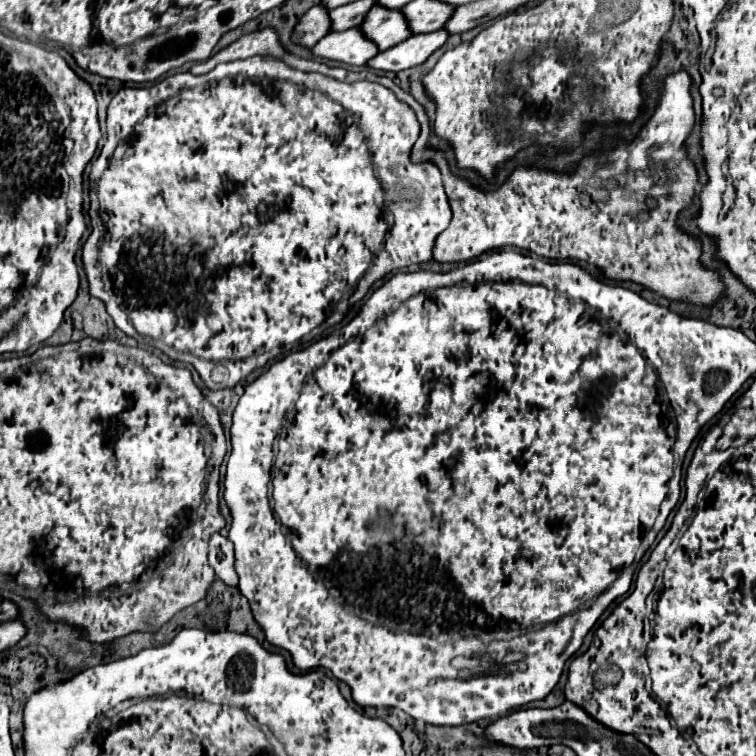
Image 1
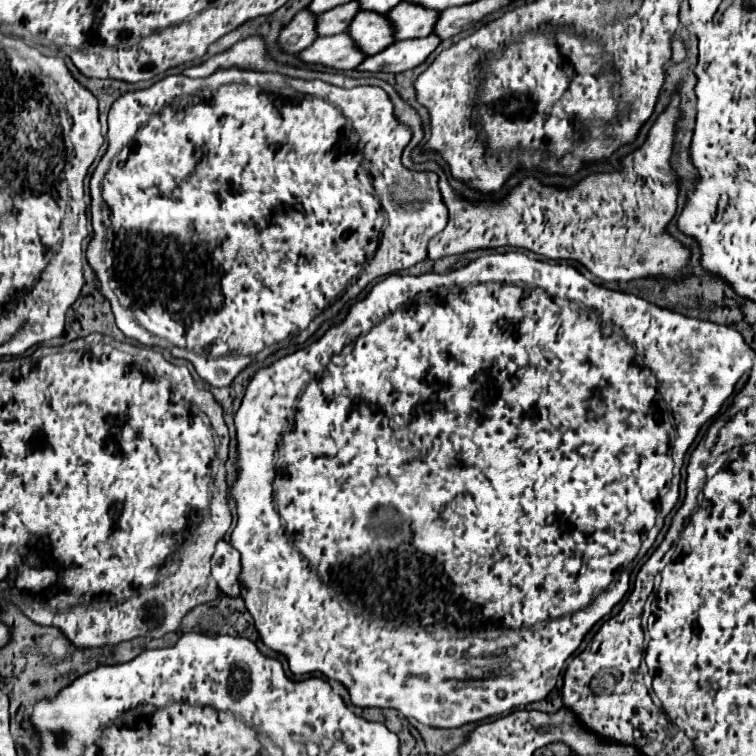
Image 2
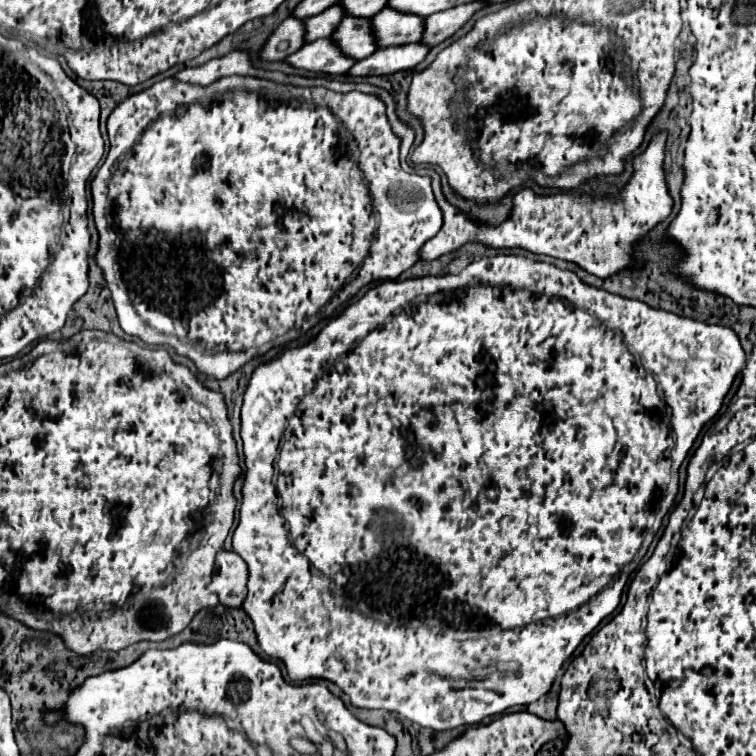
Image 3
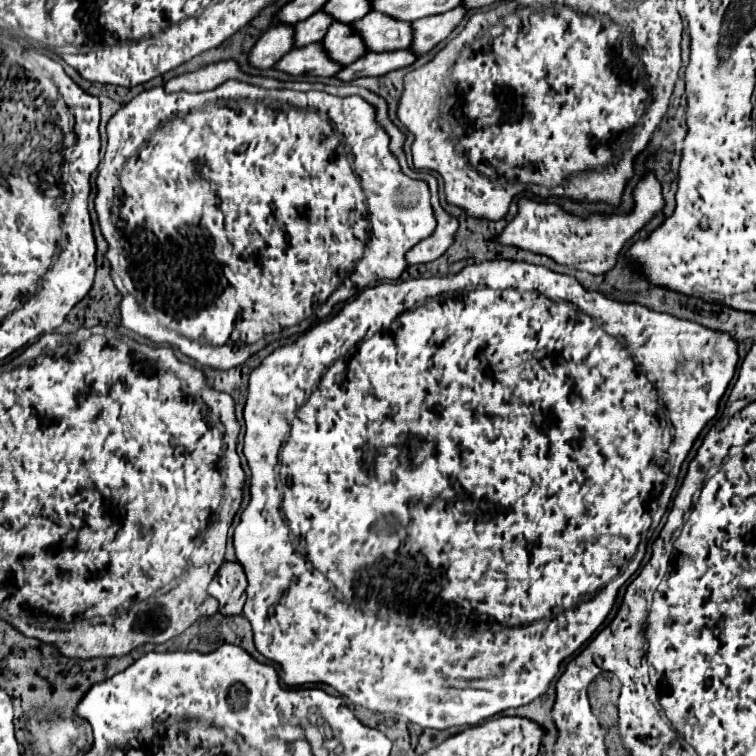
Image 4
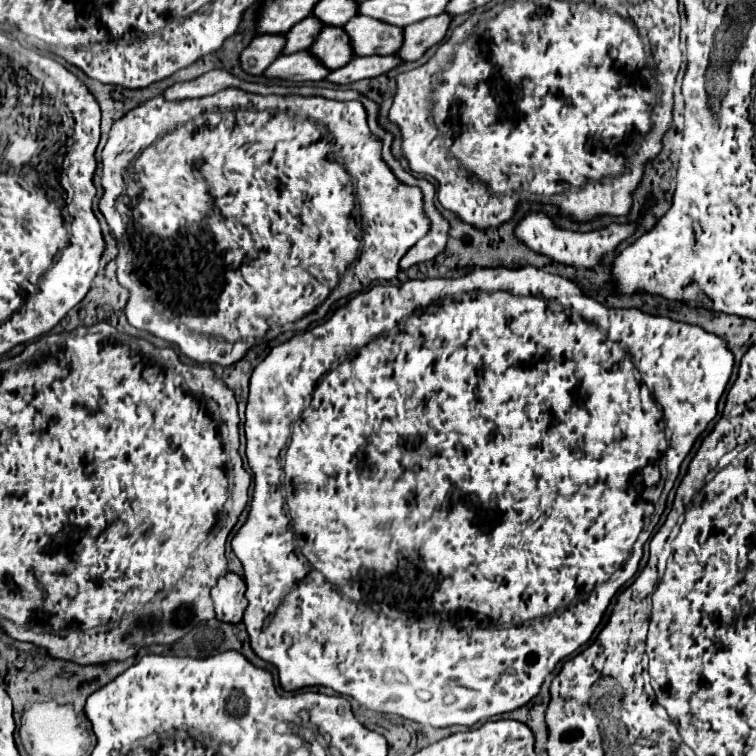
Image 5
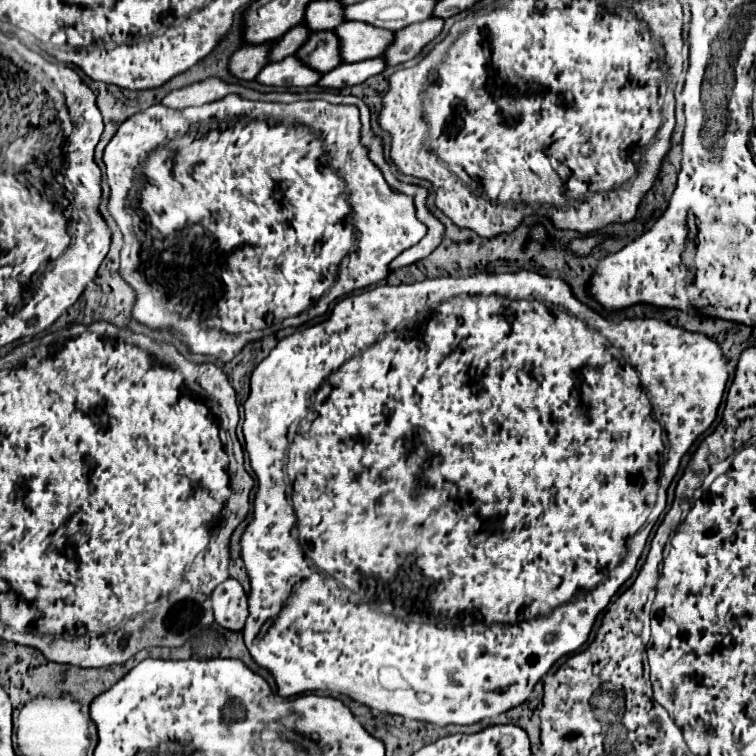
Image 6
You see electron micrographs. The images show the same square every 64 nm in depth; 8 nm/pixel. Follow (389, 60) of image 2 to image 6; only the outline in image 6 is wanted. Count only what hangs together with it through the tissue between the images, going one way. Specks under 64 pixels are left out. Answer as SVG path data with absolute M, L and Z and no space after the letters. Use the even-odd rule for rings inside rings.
M376 58L376 60L362 60L360 64L340 64L332 72L324 74L322 80L318 82L320 86L326 88L344 88L344 86L354 86L362 84L370 76L376 76L388 68L386 60Z

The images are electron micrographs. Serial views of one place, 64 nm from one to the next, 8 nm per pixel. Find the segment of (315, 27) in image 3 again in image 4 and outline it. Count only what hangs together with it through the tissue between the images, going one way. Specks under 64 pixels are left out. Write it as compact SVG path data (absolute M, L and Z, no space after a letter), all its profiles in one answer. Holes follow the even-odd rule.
M316 12L312 14L308 20L302 20L300 24L296 24L296 46L308 46L312 42L320 42L324 38L324 32L328 32L332 24L332 16L328 16L326 12Z

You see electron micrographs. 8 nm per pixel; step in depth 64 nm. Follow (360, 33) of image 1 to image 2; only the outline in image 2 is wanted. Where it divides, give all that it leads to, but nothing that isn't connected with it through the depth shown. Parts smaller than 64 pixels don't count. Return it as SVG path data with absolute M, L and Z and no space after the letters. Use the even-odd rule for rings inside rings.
M342 32L336 36L316 38L312 46L300 52L300 58L306 64L324 64L336 70L350 70L360 66L366 54L356 46L348 32Z

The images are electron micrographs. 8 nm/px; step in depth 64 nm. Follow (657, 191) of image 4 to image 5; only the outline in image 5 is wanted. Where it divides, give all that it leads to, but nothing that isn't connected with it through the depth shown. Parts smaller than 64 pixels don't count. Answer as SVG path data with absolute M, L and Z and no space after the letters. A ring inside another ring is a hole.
M528 212L514 228L514 236L522 240L528 248L534 252L540 252L560 264L574 266L574 268L598 268L604 264L608 252L616 250L616 246L632 236L636 230L636 224L608 224L600 232L574 232L574 230L564 230L554 224L554 220L546 212Z

